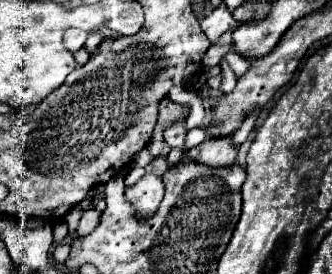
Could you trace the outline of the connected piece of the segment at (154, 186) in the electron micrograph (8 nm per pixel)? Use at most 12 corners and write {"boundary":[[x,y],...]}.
{"boundary":[[145,174],[125,188],[139,220],[149,220],[163,198],[163,182]]}

